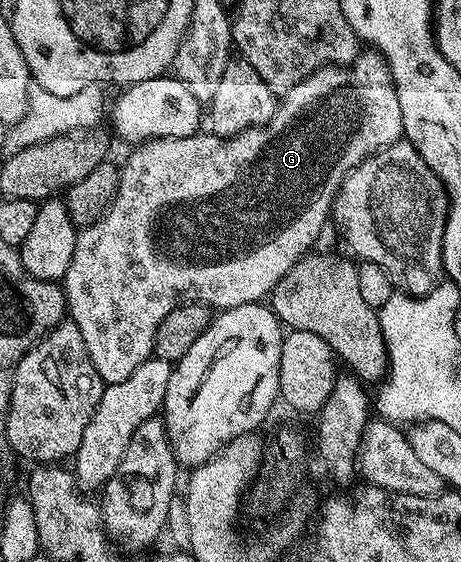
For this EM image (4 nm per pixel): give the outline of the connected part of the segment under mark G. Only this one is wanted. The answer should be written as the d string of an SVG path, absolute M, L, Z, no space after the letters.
M363 50L352 64L318 68L316 72L297 82L278 101L273 118L267 124L229 138L196 134L185 138L157 138L138 145L132 151L135 153L127 161L122 161L117 194L105 214L88 228L78 229L73 246L73 262L69 262L69 270L61 281L61 287L67 296L69 318L77 326L77 330L81 330L81 338L85 338L85 350L89 350L89 358L104 385L125 382L125 378L129 378L129 374L133 374L133 370L137 370L141 362L152 359L154 336L161 320L180 304L202 302L222 310L262 301L277 286L277 282L281 282L281 278L289 274L292 266L314 249L311 247L318 242L323 227L329 224L335 195L339 193L344 176L350 174L362 160L366 160L374 152L380 152L402 139L401 102L397 102L397 90L389 66L379 52Z

